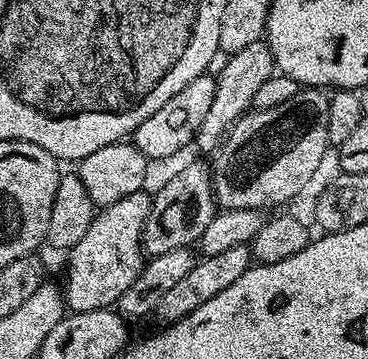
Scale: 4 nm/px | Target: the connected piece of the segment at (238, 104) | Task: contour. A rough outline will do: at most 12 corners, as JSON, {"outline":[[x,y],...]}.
{"outline":[[247,44],[216,74],[196,146],[217,151],[276,73],[270,45]]}

